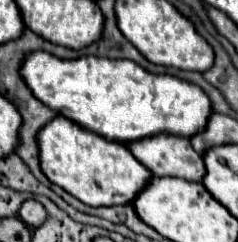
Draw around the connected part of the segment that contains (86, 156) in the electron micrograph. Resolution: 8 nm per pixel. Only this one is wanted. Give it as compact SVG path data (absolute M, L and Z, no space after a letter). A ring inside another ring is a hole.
M56 116L38 132L38 160L44 176L84 202L86 206L116 206L136 198L142 186L152 176L124 144L110 142L94 132L88 132L68 118Z

